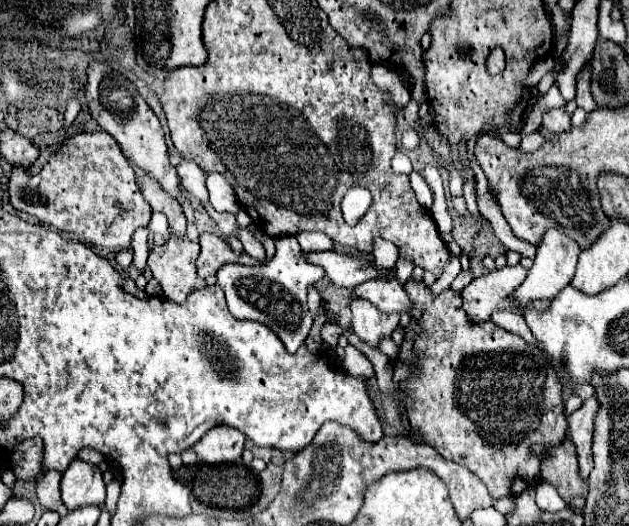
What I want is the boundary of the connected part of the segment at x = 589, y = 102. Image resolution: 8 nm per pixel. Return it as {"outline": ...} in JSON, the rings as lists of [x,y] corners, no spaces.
{"outline":[[[587,64],[579,76],[577,76],[577,94],[575,94],[575,102],[579,108],[583,108],[585,112],[591,112],[597,108],[593,94],[591,94],[591,66]]]}

